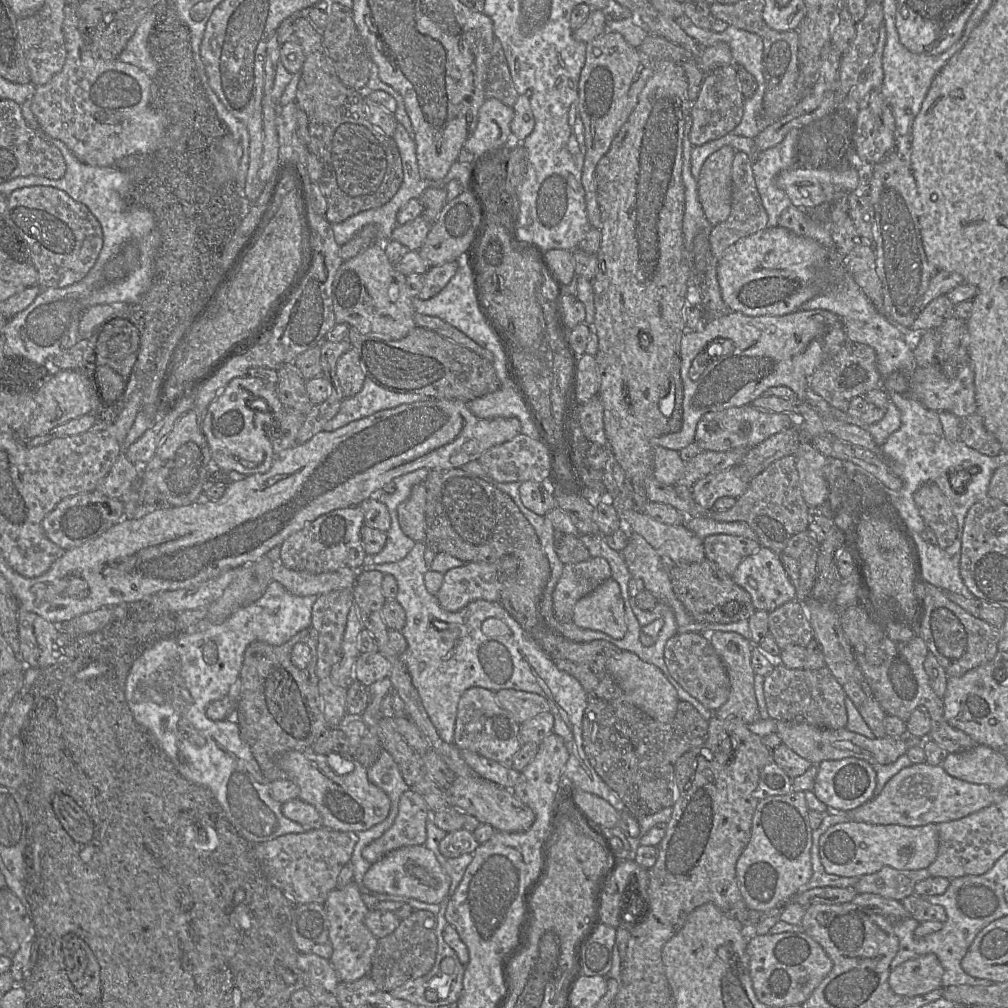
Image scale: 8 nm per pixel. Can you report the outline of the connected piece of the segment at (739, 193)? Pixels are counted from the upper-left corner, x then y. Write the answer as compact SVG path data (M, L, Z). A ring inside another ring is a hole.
M735 152L731 171L731 211L725 221L712 226L709 235L712 257L716 262L722 257L724 251L737 240L748 237L768 227L768 216L756 188L752 163L753 159L746 153Z

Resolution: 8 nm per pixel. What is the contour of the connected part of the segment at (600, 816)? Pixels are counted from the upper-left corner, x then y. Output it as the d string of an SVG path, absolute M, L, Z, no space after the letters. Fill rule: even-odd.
M574 788L574 799L583 812L598 823L604 832L617 826L619 812L601 797Z

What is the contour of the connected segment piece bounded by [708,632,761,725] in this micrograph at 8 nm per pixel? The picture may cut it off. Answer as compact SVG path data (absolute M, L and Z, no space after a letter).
M714 632L708 636L708 639L723 662L731 684L727 701L714 712L714 715L721 719L738 718L747 725L757 722L761 717L754 689L756 674L751 665L751 653L755 645L734 632Z

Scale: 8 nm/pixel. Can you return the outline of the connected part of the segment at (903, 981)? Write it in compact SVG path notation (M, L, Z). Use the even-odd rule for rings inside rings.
M933 953L903 962L891 970L888 978L892 991L904 997L916 997L942 987L944 969Z

